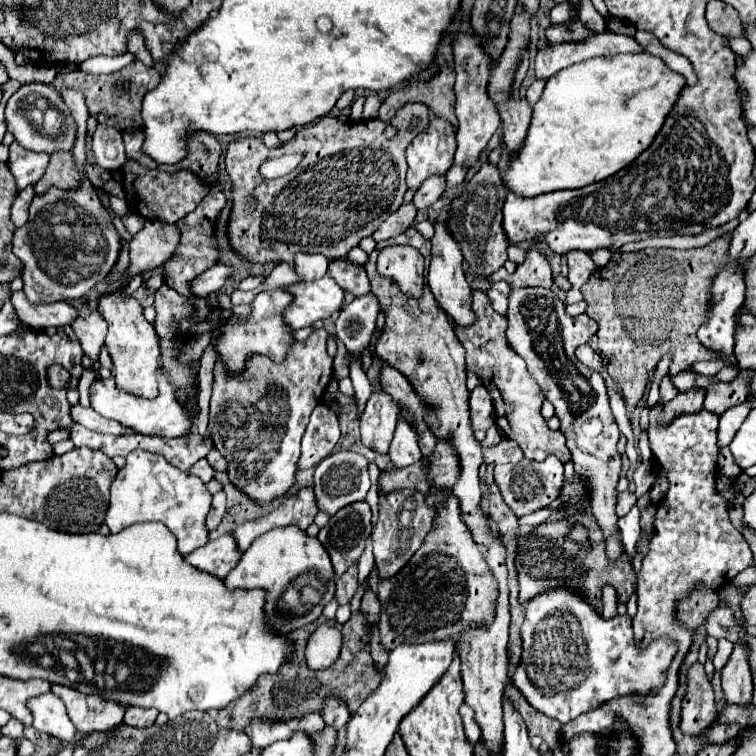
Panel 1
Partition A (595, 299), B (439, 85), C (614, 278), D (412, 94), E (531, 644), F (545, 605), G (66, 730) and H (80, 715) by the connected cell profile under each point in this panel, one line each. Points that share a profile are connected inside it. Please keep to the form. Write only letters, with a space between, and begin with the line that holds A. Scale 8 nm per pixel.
A C
B D
E F
G
H

